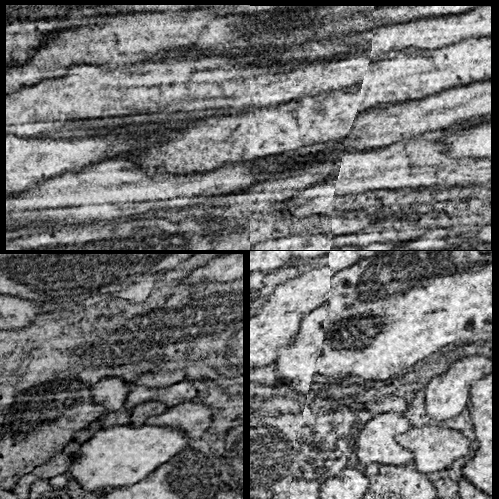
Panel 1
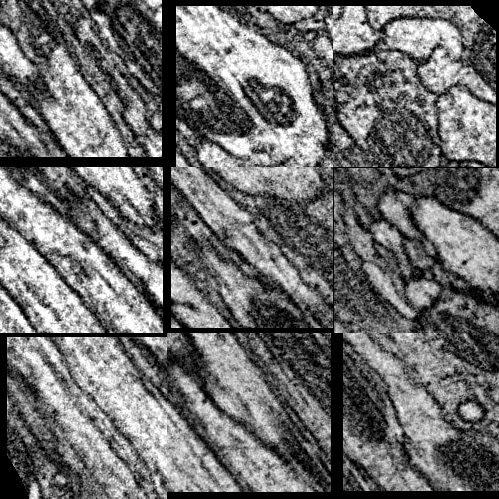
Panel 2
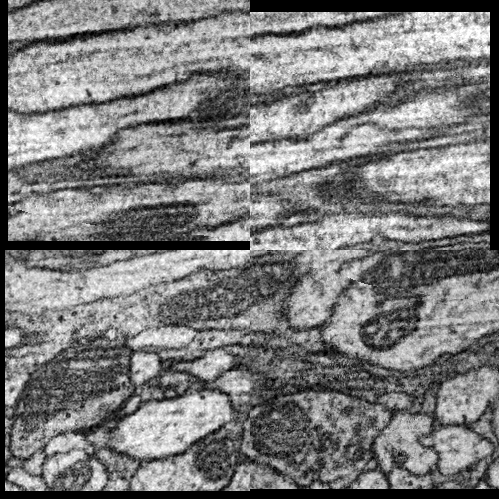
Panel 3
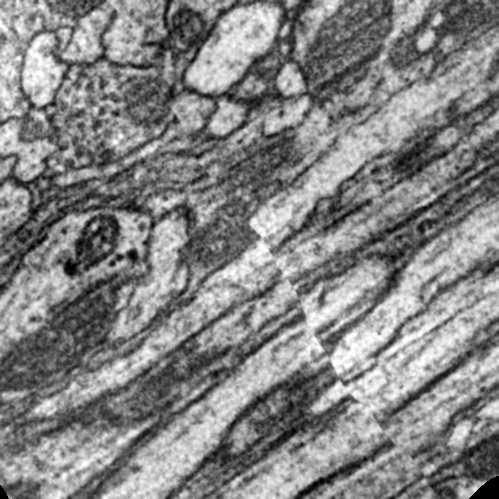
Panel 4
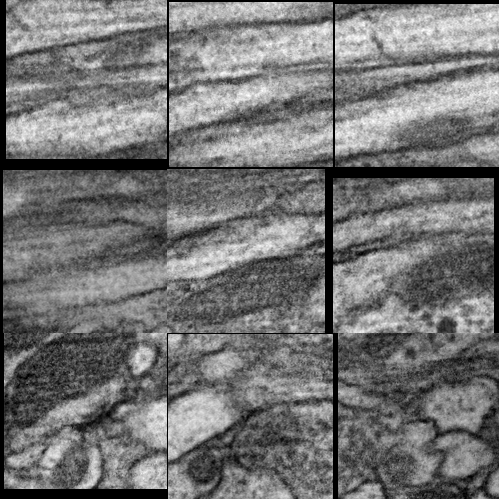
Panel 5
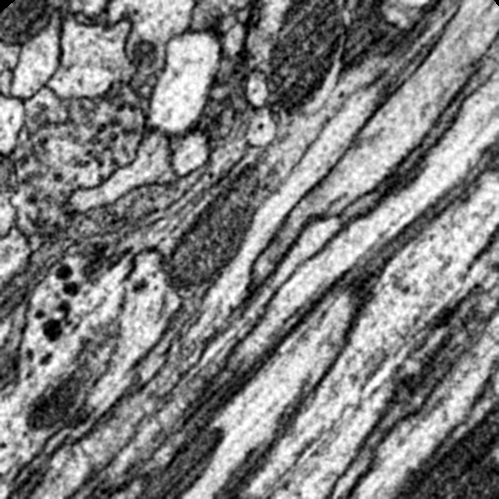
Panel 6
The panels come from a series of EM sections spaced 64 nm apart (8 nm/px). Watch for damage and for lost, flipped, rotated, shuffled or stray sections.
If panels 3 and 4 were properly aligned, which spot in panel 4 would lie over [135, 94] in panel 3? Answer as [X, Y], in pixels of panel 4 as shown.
[411, 318]

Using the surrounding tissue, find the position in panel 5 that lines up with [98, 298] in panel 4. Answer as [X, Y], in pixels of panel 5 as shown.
[402, 298]

